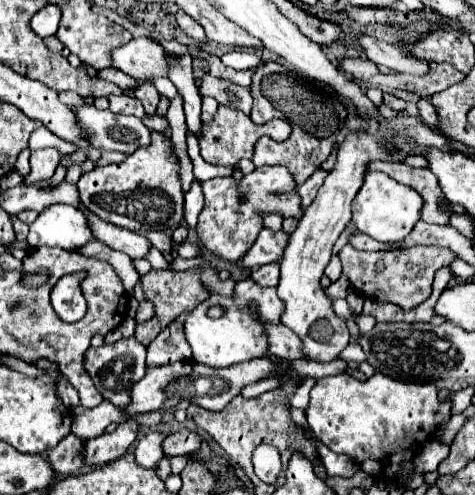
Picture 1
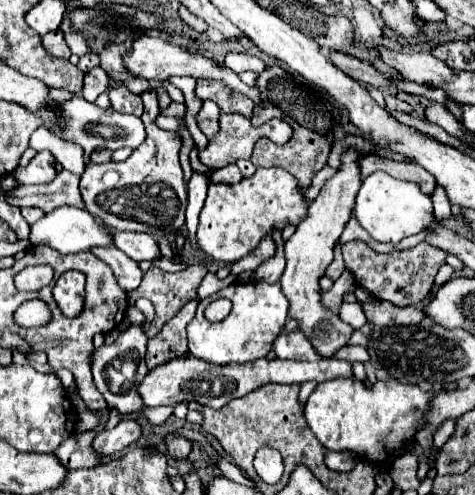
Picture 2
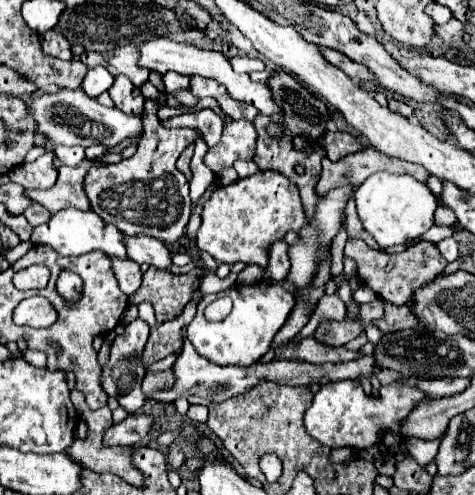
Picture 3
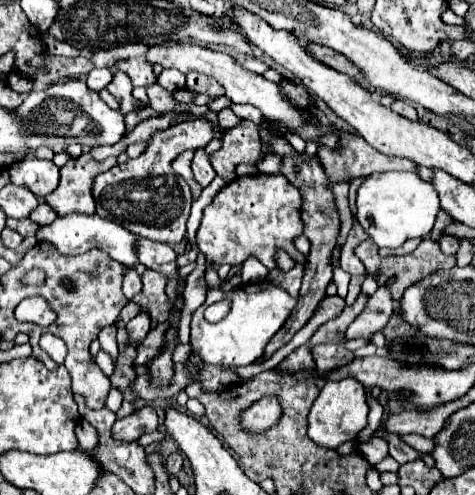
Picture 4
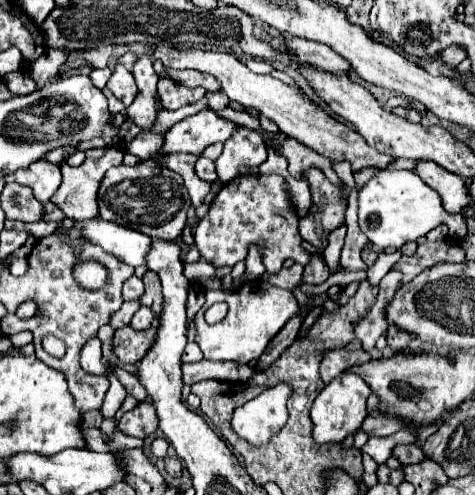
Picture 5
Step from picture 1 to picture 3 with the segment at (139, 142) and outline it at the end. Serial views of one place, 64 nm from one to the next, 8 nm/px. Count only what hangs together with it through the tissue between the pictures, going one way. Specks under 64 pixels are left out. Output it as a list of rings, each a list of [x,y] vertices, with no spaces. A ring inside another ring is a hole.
[[[62,88],[58,94],[40,94],[36,96],[36,104],[30,104],[28,110],[38,122],[36,130],[46,134],[54,144],[66,144],[66,138],[70,138],[68,140],[70,144],[80,144],[80,146],[104,144],[112,148],[128,138],[142,136],[142,120],[138,116],[124,114],[118,108],[106,108],[98,104],[94,98],[88,98],[82,88],[78,90]]]

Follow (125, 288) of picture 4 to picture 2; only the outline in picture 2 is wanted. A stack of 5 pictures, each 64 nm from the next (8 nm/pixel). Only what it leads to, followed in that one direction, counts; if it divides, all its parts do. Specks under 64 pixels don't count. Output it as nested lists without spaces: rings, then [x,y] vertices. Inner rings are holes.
[[[114,246],[90,248],[90,252],[92,252],[96,258],[104,260],[106,264],[110,264],[110,268],[112,268],[112,272],[114,272],[114,276],[116,276],[116,280],[118,280],[118,284],[120,284],[122,290],[132,292],[132,290],[136,290],[136,288],[140,286],[142,270],[138,268],[138,264],[136,264],[130,256],[126,256],[124,252],[120,252],[120,250],[114,248]]]

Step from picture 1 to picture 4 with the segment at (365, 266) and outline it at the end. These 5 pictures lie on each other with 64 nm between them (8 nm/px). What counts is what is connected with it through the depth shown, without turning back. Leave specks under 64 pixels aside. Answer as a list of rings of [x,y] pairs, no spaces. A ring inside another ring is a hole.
[[[424,238],[424,240],[418,244],[418,248],[416,248],[414,252],[406,254],[406,256],[386,256],[386,258],[382,258],[382,256],[378,254],[378,248],[376,248],[376,244],[374,244],[372,240],[360,242],[360,244],[354,248],[354,254],[362,260],[362,264],[366,266],[366,272],[372,274],[372,276],[376,276],[378,286],[386,286],[386,284],[388,284],[388,278],[394,278],[394,282],[390,284],[390,294],[392,294],[392,300],[394,300],[394,302],[400,302],[400,298],[402,298],[402,294],[404,294],[404,290],[406,290],[408,286],[420,282],[422,278],[430,276],[432,272],[436,272],[436,270],[446,270],[446,268],[454,268],[454,266],[456,266],[456,258],[442,254],[438,242],[434,242],[434,240],[430,240],[430,238]]]

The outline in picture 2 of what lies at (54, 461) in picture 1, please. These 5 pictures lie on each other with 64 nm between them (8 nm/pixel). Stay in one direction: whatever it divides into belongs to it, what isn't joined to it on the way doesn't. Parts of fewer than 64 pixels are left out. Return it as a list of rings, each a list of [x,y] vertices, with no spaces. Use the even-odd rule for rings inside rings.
[[[84,432],[84,434],[72,434],[68,436],[68,440],[64,440],[56,452],[52,452],[60,464],[66,470],[78,470],[78,468],[96,468],[100,466],[100,456],[96,456],[96,452],[92,452],[92,440],[96,432]]]

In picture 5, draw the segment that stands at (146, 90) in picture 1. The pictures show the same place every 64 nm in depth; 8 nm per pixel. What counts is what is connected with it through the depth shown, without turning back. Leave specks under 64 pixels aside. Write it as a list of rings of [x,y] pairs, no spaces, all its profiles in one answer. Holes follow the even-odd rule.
[[[202,110],[196,116],[184,118],[178,124],[174,124],[164,134],[164,144],[160,152],[162,154],[172,154],[172,152],[198,154],[210,144],[228,140],[228,136],[232,136],[236,126],[238,124],[220,118],[214,110]],[[142,160],[136,166],[116,166],[110,168],[98,188],[98,216],[110,222],[116,222],[120,226],[138,230],[150,238],[160,238],[166,242],[176,242],[182,236],[182,230],[186,226],[186,214],[190,210],[190,196],[184,188],[184,180],[182,176],[178,176],[176,172],[168,170],[166,166],[160,166],[156,160]]]

